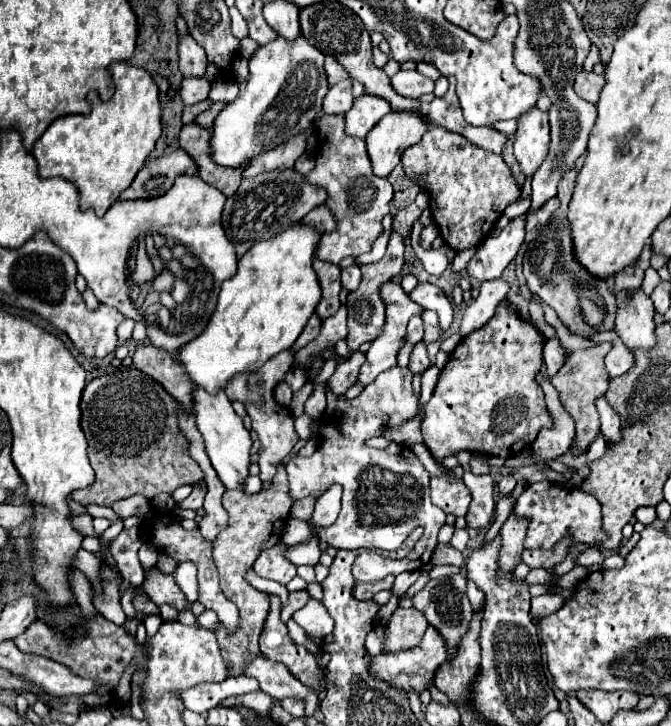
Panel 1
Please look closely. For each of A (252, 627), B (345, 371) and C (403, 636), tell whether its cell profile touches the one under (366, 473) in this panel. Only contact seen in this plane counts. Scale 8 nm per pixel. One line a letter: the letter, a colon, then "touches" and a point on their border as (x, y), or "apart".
A: touches (287, 484)
B: touches (333, 391)
C: apart

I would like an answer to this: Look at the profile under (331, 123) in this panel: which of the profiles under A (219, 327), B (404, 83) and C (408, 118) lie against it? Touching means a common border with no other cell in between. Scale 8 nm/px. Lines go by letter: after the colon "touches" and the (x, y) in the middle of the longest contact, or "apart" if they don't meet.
A: touches (318, 245)
B: apart
C: touches (370, 162)

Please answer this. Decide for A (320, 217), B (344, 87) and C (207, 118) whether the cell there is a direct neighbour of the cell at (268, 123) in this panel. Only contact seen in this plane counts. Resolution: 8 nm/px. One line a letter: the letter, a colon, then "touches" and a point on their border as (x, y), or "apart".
A: apart
B: touches (324, 98)
C: touches (218, 114)

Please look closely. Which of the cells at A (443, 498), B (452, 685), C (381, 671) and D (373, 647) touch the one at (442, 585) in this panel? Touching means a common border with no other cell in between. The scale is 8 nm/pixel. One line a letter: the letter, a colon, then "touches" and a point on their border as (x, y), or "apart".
A: apart
B: touches (464, 633)
C: touches (442, 637)
D: apart

